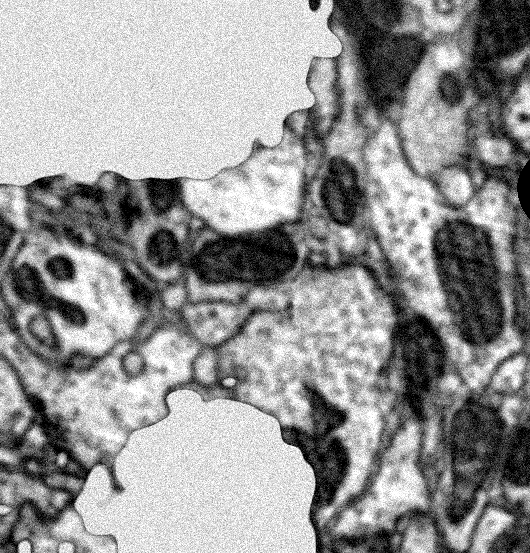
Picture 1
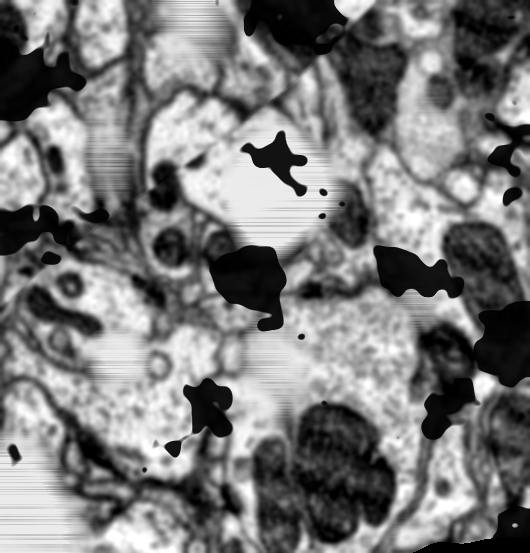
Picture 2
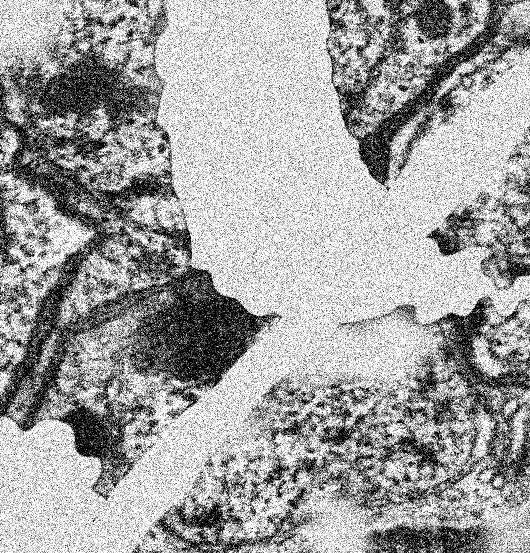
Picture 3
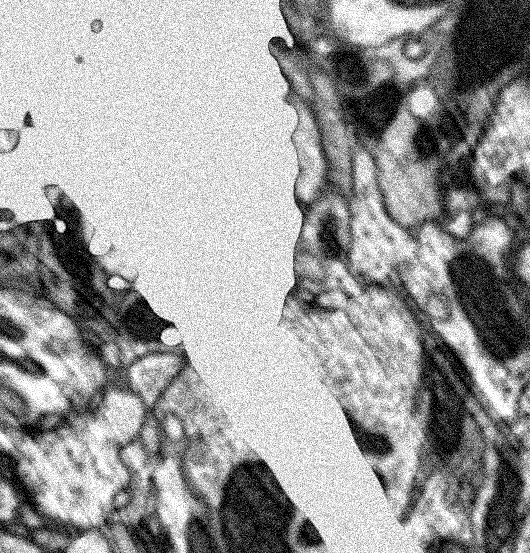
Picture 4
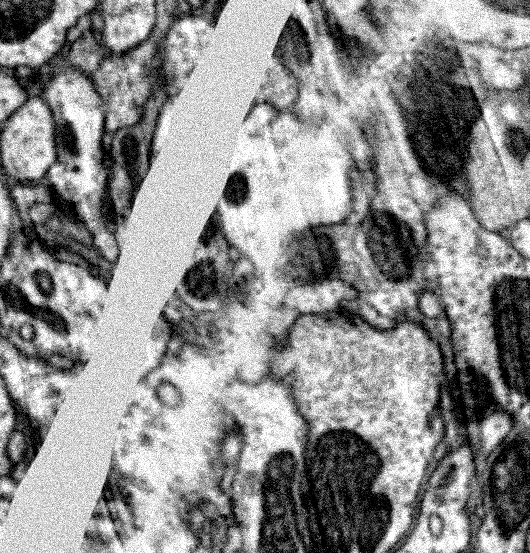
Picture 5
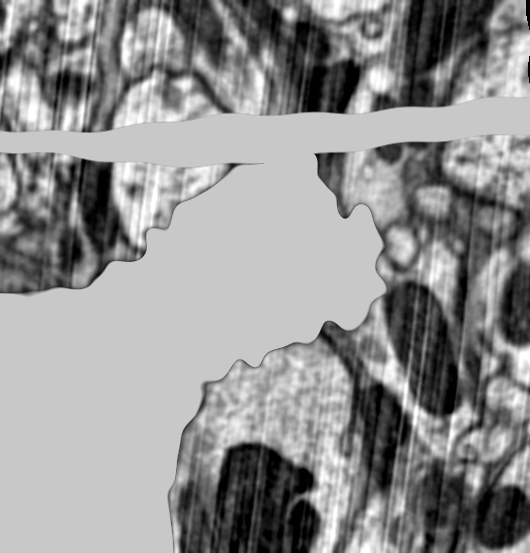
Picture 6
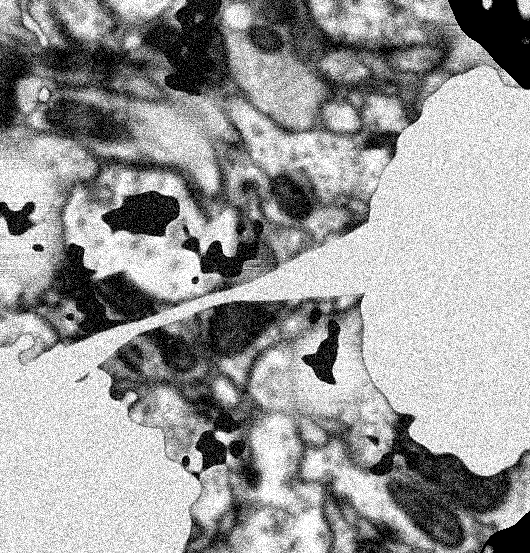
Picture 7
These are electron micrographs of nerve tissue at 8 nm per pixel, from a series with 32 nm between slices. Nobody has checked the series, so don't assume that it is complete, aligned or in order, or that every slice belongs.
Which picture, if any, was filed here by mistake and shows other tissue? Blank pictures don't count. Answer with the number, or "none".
3

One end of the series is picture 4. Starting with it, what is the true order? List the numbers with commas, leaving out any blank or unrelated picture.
4, 7, 6, 1, 2, 5

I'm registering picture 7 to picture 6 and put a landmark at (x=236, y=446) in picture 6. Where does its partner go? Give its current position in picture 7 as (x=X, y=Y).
(x=397, y=419)

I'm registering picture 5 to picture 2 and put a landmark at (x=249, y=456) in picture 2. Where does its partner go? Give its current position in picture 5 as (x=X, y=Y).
(x=259, y=471)

